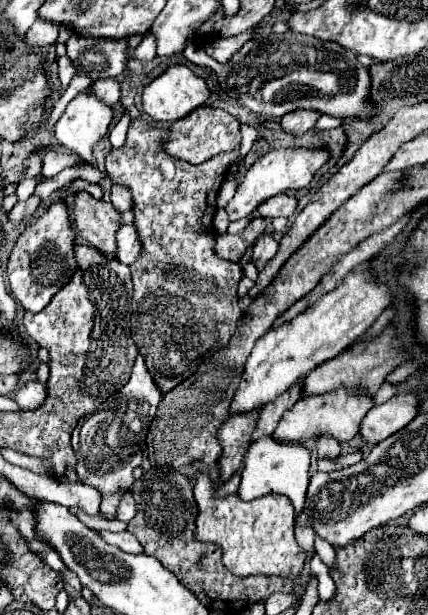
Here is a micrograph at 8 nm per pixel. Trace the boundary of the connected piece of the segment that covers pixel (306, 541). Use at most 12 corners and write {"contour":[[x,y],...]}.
{"contour":[[298,524],[295,538],[307,557],[316,554],[316,536],[310,524]]}

